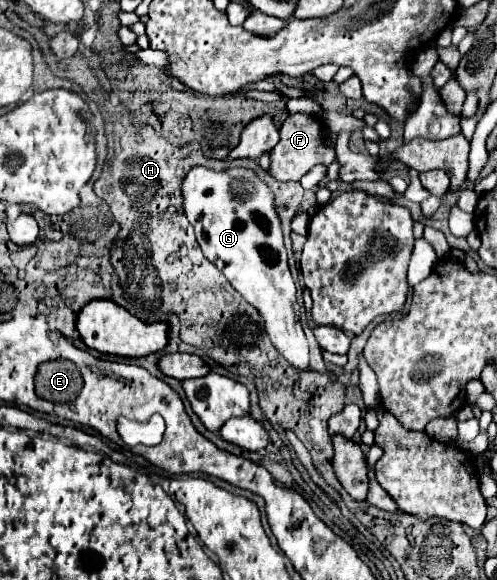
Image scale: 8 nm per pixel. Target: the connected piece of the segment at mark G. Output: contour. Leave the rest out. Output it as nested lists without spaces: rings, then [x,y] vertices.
[[[197,166],[183,182],[183,208],[195,228],[205,258],[211,260],[225,274],[229,284],[259,310],[273,348],[283,354],[291,368],[299,372],[309,370],[309,348],[299,322],[295,282],[287,266],[281,222],[267,184],[245,168],[215,172]]]

